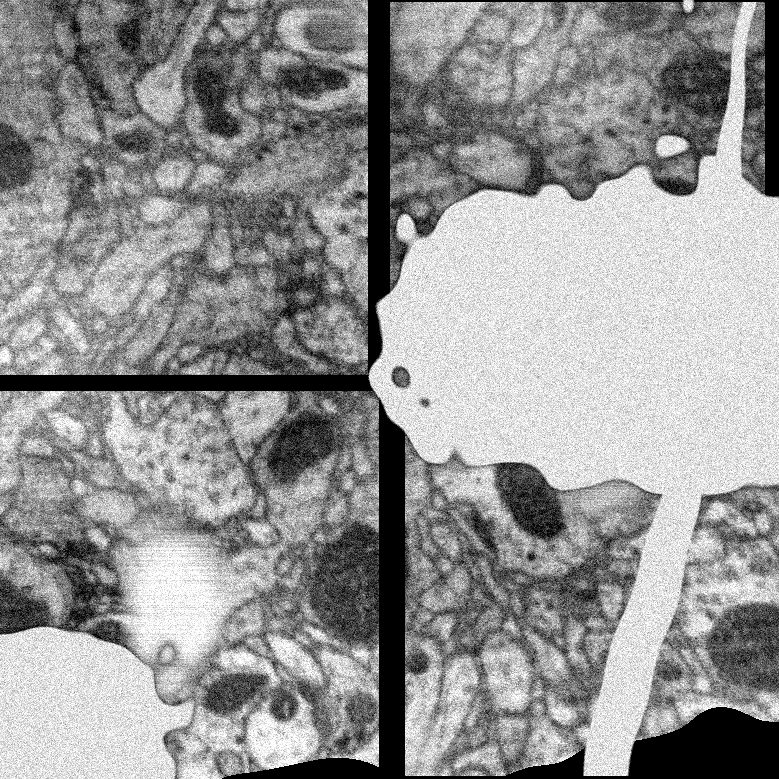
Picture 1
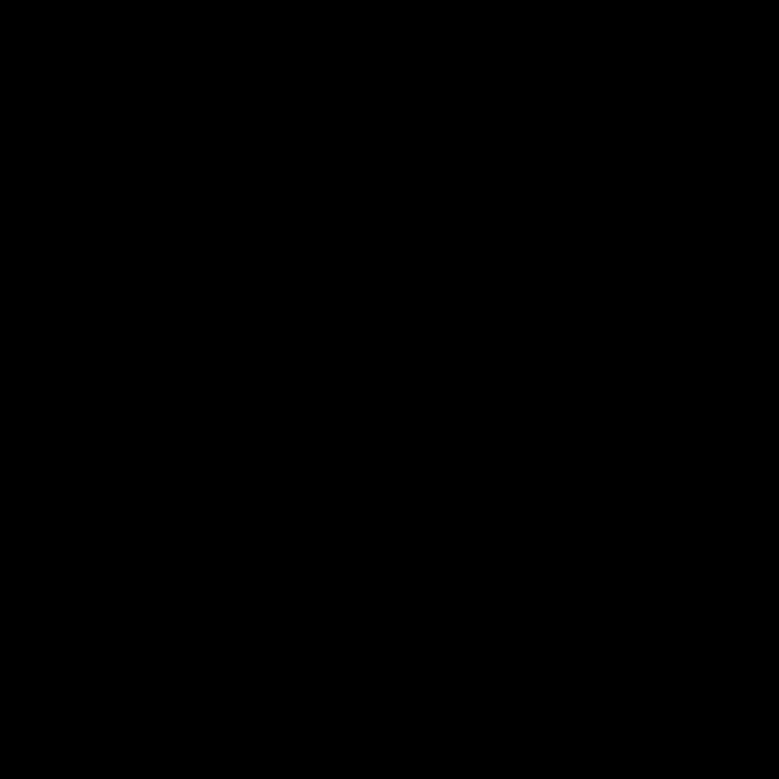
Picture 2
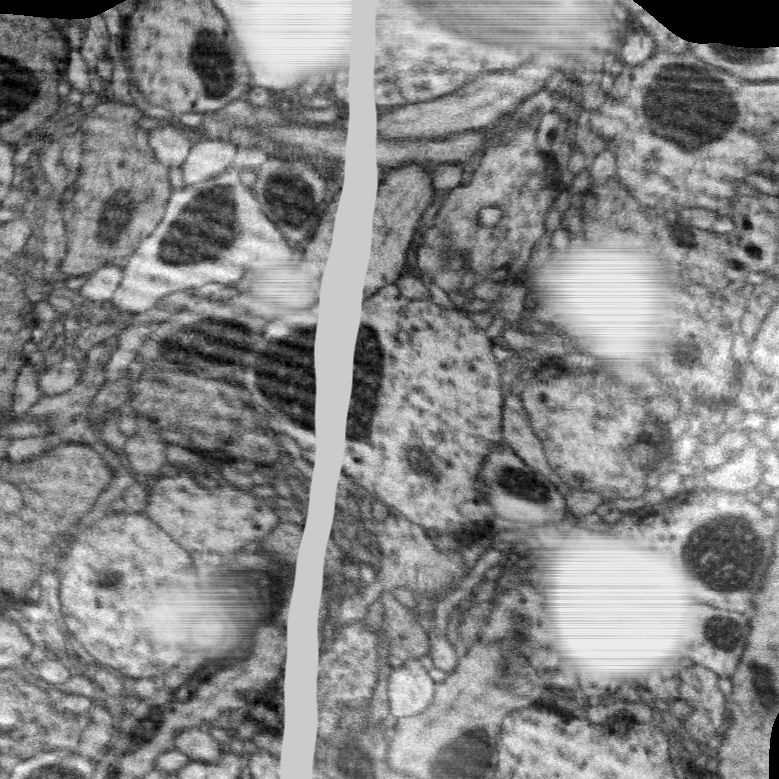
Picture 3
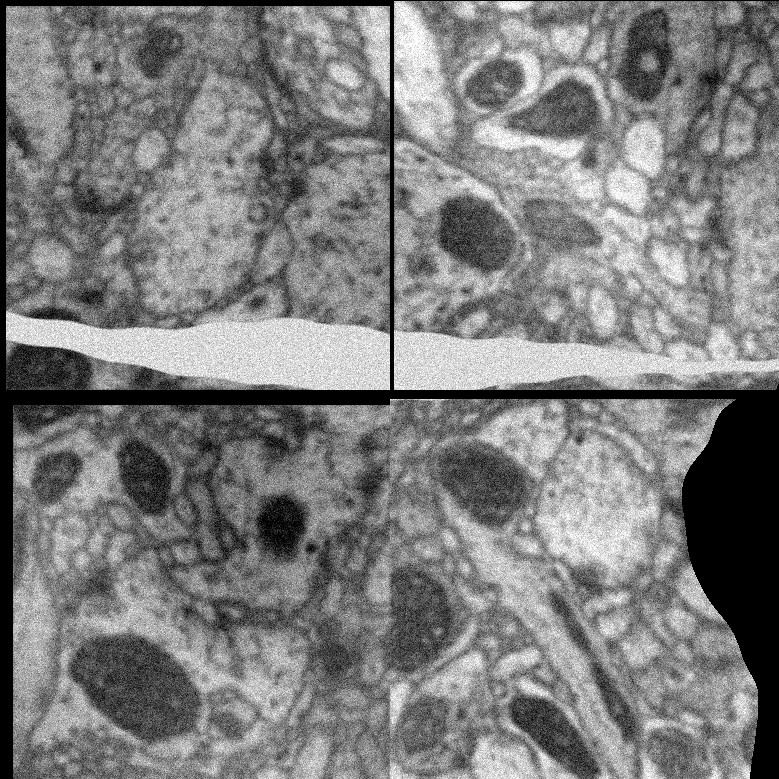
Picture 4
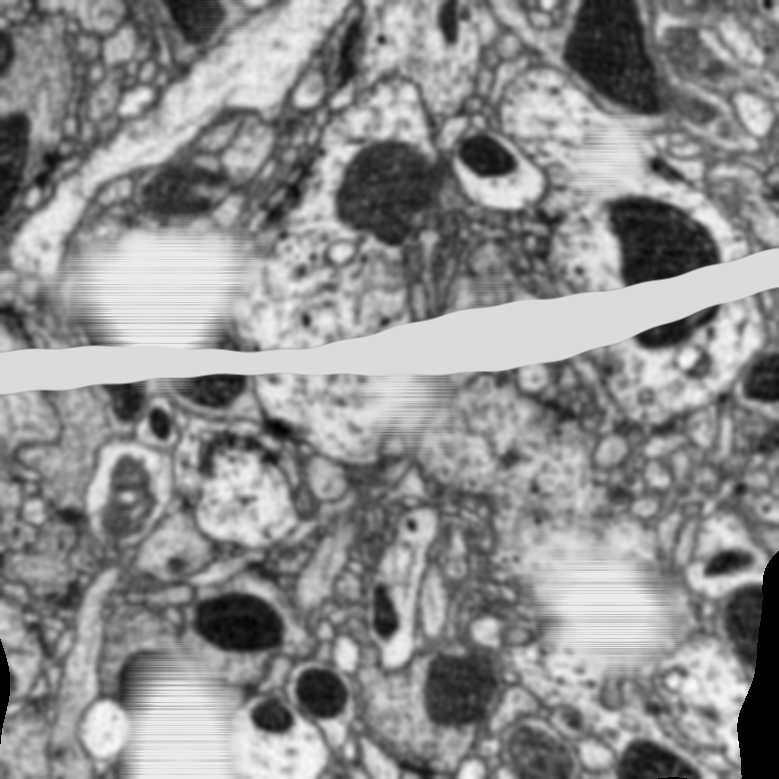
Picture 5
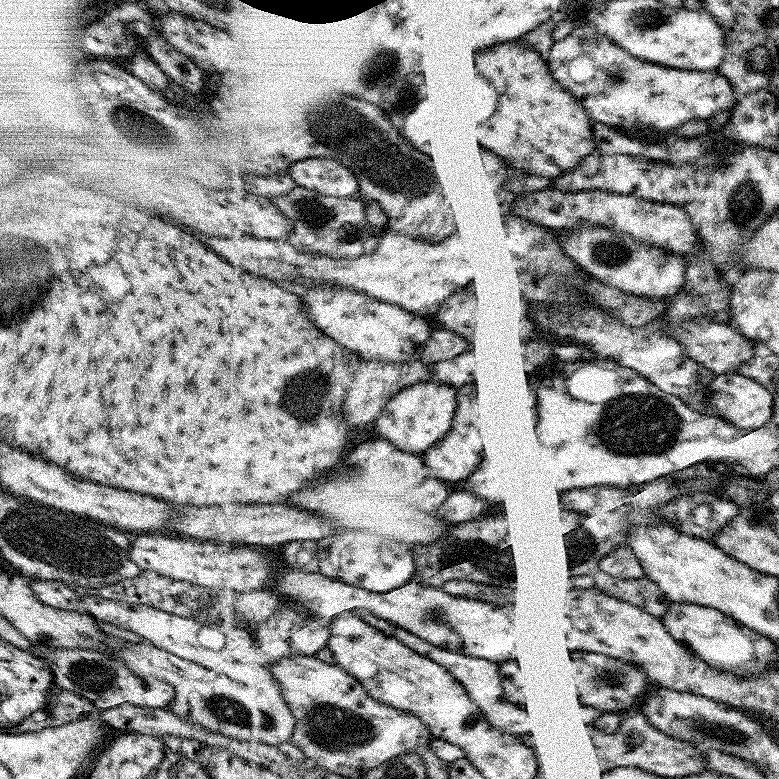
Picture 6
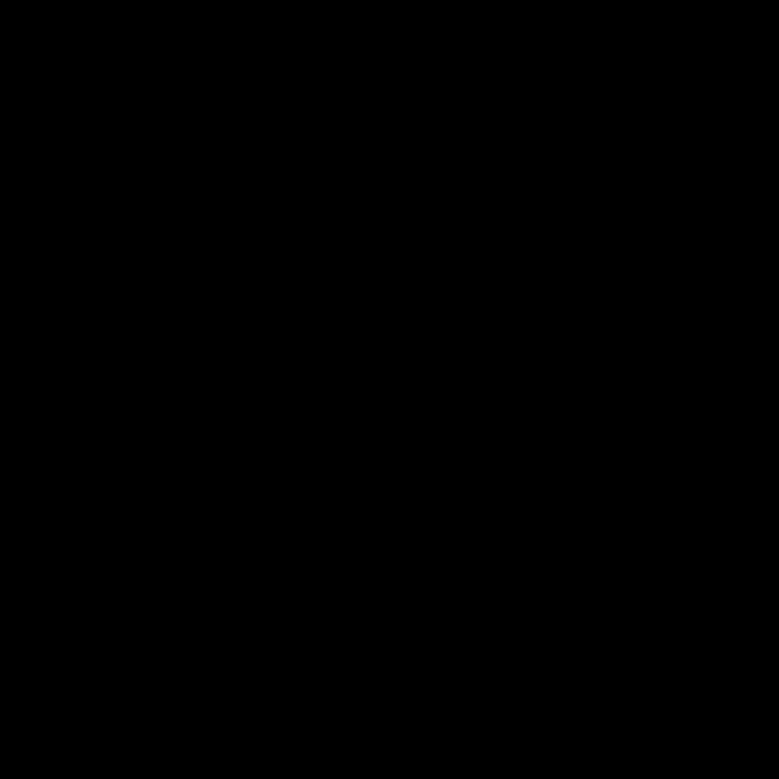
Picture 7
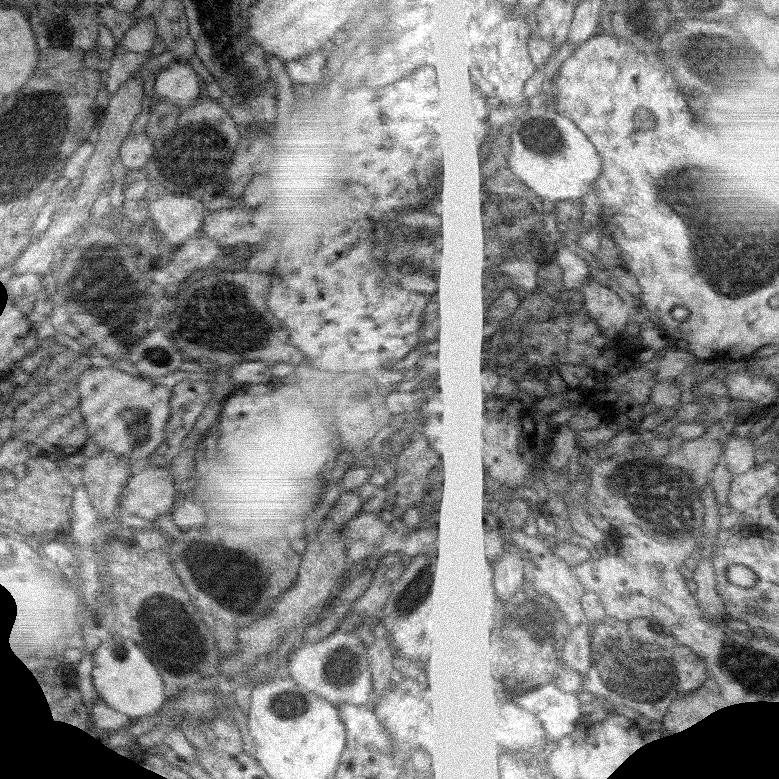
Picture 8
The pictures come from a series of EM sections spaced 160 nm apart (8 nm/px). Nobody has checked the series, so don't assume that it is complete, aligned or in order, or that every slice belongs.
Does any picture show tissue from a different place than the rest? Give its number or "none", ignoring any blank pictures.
6

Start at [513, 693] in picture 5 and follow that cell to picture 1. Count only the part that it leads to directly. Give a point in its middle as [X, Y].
[511, 730]

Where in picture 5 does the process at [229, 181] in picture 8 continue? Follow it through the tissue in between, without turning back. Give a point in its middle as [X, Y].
[255, 143]

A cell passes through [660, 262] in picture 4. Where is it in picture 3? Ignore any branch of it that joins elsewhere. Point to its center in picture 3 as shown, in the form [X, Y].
[59, 379]

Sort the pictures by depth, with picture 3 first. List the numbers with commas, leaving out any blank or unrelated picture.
3, 4, 1, 8, 5

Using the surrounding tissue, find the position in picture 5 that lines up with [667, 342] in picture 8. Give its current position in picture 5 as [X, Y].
[585, 421]

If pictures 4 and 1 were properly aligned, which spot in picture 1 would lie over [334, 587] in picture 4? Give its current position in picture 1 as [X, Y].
[484, 541]

